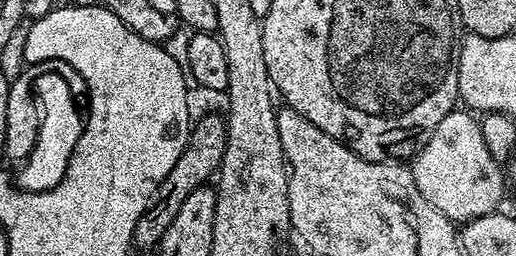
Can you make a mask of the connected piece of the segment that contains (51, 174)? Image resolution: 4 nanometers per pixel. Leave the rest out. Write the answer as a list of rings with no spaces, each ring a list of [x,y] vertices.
[[[41,73],[34,81],[35,103],[39,106],[39,132],[33,145],[33,153],[22,160],[17,186],[21,191],[48,191],[63,180],[69,165],[69,157],[73,157],[73,149],[77,149],[77,141],[83,132],[84,116],[79,116],[77,96],[71,92],[69,81],[61,77],[61,73]]]

